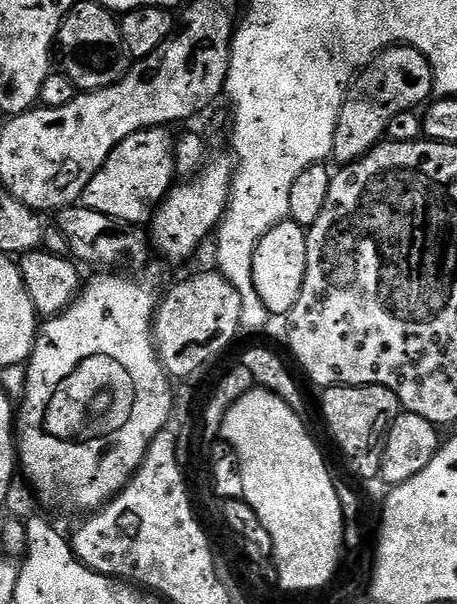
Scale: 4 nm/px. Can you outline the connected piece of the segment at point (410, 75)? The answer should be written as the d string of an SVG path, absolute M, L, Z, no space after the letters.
M400 44L382 50L372 62L368 63L356 75L351 89L346 93L345 103L341 109L333 137L332 161L337 161L337 164L358 162L367 151L376 148L377 143L388 135L391 120L395 120L395 116L399 116L399 112L424 107L434 97L434 94L433 69L427 56L423 56L423 52L419 52L413 46Z

